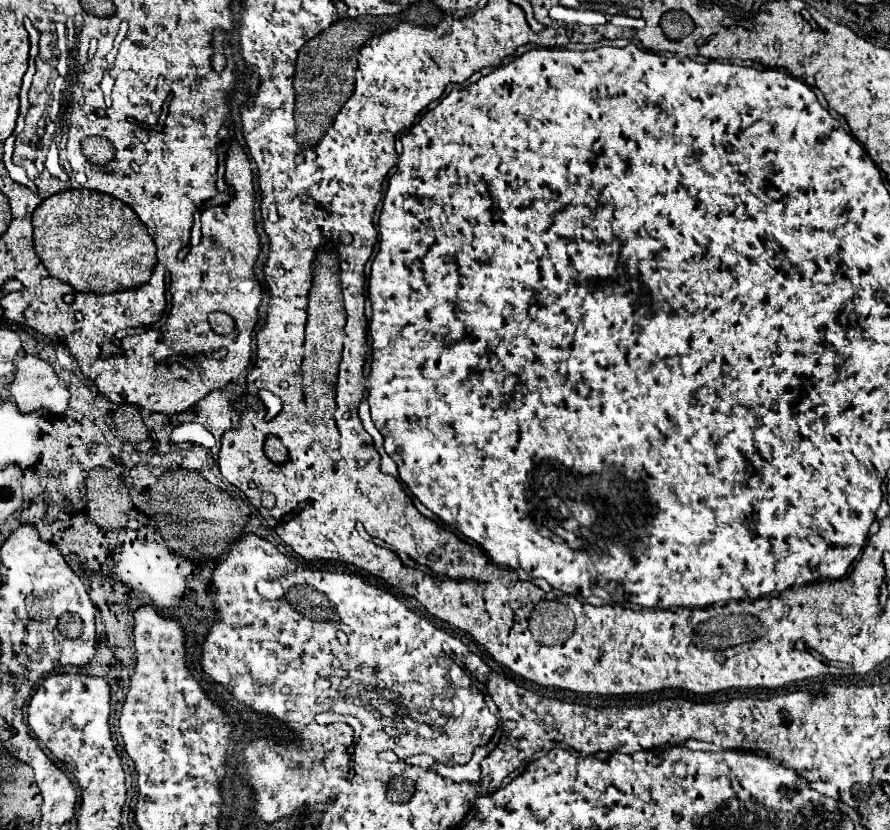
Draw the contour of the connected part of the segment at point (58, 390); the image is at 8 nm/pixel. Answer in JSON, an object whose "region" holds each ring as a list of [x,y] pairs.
{"region":[[[24,356],[16,362],[16,378],[12,380],[10,392],[22,414],[40,408],[62,414],[70,404],[70,392],[54,368],[36,356]]]}

